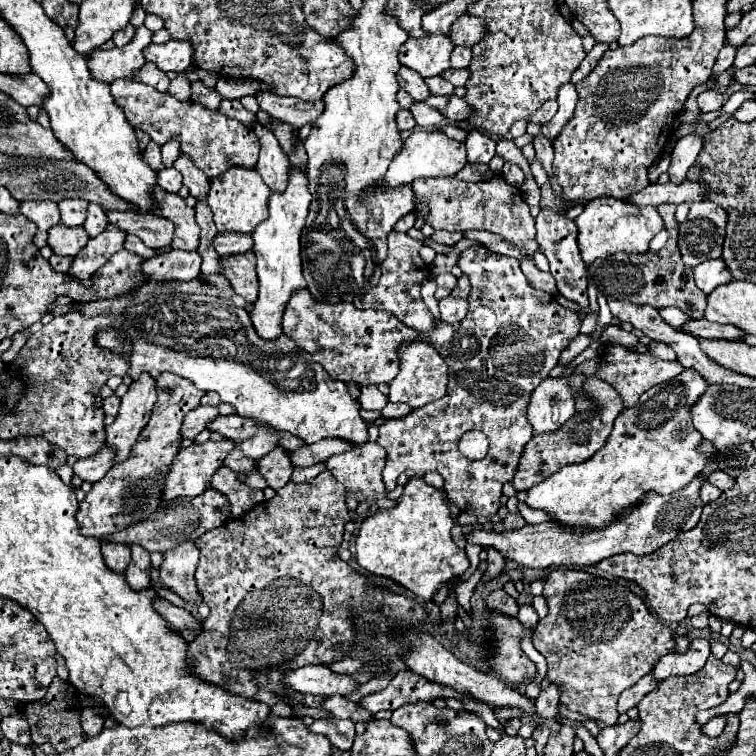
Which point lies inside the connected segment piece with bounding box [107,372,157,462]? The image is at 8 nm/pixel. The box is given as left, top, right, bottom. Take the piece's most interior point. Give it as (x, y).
(136, 405)

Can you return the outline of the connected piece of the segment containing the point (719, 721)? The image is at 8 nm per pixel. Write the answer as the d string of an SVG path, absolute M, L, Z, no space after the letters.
M715 716L715 718L711 718L711 720L703 726L703 732L705 732L707 736L719 736L721 730L723 730L723 726L725 726L725 718L723 718L723 716Z

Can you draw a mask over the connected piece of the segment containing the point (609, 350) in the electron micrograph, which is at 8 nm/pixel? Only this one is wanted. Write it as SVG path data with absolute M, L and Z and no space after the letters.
M603 346L599 352L599 362L601 362L601 368L597 372L597 378L615 386L625 406L635 406L639 396L647 392L651 386L671 380L683 372L683 366L679 362L665 362L649 354L635 354L625 346Z

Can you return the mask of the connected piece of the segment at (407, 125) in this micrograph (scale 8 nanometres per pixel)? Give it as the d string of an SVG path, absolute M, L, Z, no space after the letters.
M399 110L397 112L397 128L399 130L411 130L415 126L415 118L409 110Z

